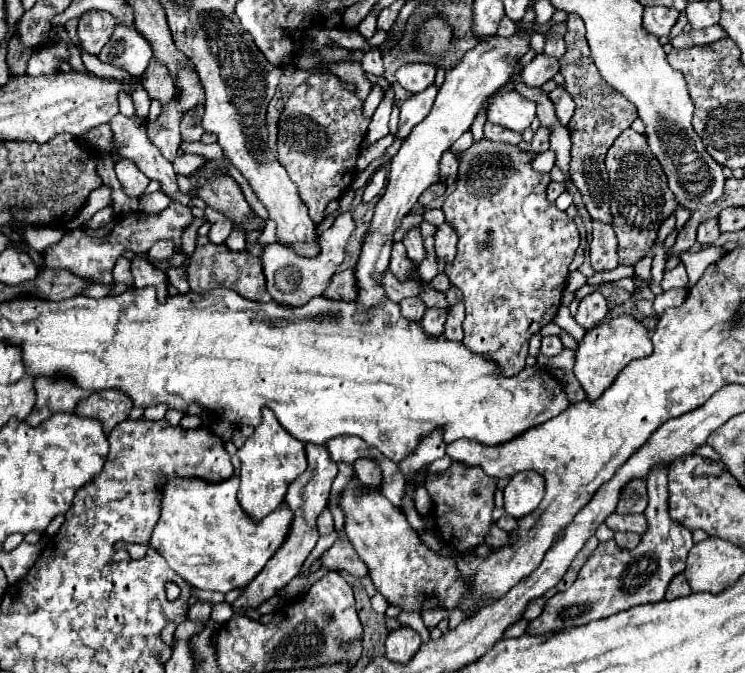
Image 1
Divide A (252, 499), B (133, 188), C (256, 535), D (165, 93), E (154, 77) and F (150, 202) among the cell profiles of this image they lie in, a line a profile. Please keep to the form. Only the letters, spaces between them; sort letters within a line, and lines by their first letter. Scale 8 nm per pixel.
A
B
C
D E
F

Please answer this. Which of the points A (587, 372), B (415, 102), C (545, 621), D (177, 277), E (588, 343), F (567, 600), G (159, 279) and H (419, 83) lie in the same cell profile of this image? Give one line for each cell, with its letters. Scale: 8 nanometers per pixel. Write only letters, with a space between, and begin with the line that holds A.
A E
B
C F
D
G
H

